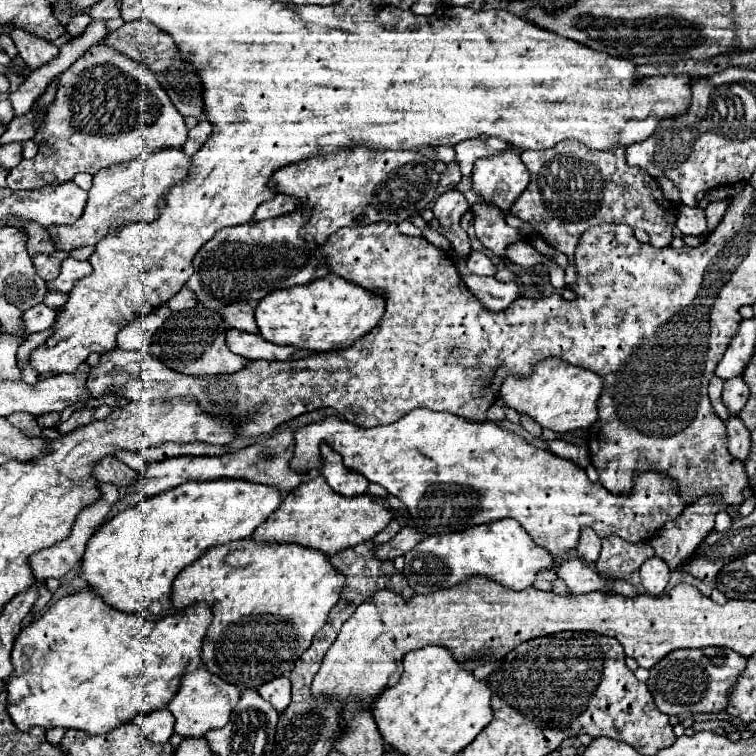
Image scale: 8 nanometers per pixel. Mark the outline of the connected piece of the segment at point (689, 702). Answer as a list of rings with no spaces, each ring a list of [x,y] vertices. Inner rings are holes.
[[[703,648],[703,650],[675,650],[661,658],[649,670],[649,692],[655,698],[657,708],[663,714],[697,714],[697,712],[723,712],[727,708],[725,692],[733,688],[737,676],[745,670],[747,658],[727,648]]]

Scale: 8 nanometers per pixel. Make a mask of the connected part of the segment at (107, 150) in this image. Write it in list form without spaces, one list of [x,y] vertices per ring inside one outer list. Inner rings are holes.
[[[103,42],[91,46],[57,78],[57,84],[57,96],[33,138],[39,154],[33,160],[19,162],[9,172],[7,186],[11,190],[59,186],[73,180],[79,172],[95,176],[107,166],[135,160],[151,150],[183,146],[187,140],[185,120],[175,110],[171,98],[167,98],[155,74]]]

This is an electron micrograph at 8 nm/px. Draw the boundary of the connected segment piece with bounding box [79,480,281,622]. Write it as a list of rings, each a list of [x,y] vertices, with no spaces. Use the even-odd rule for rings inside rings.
[[[213,480],[213,482],[185,482],[173,490],[157,494],[131,506],[109,522],[97,528],[89,538],[81,558],[81,578],[99,598],[121,612],[135,612],[147,620],[165,618],[171,612],[171,586],[177,574],[195,562],[211,546],[221,546],[233,540],[249,538],[281,504],[281,494],[273,486],[261,486],[245,480]]]

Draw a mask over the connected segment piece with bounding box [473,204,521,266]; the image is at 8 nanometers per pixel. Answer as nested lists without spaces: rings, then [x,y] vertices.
[[[475,204],[473,212],[475,212],[473,226],[475,226],[475,234],[481,240],[481,244],[485,248],[489,248],[491,252],[495,252],[499,258],[503,258],[505,264],[513,266],[505,258],[505,248],[521,238],[519,230],[507,226],[505,218],[503,218],[503,212],[499,208],[495,208],[495,206]]]

